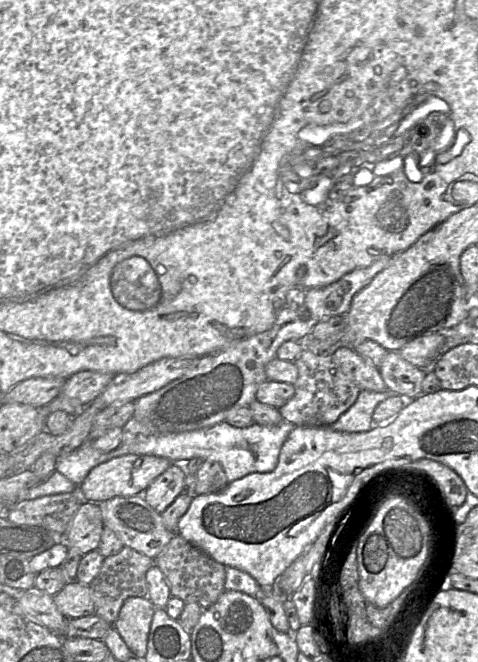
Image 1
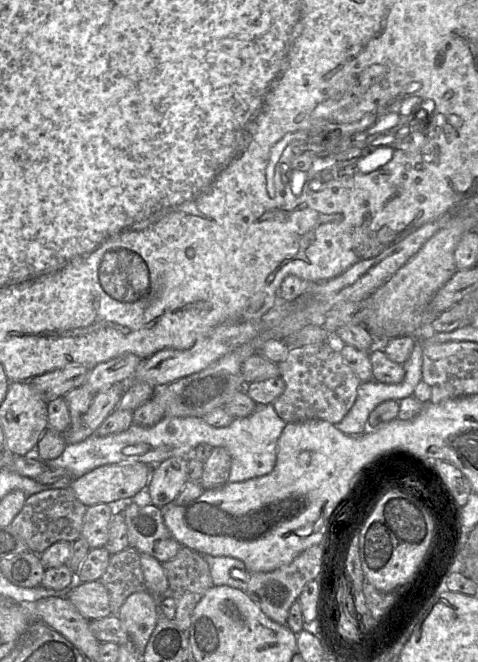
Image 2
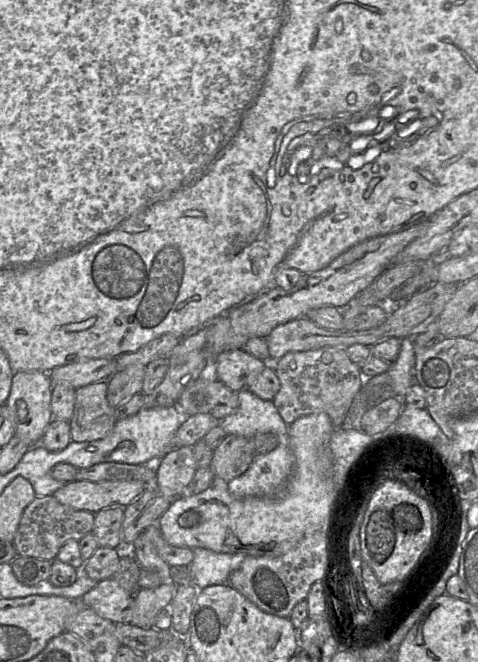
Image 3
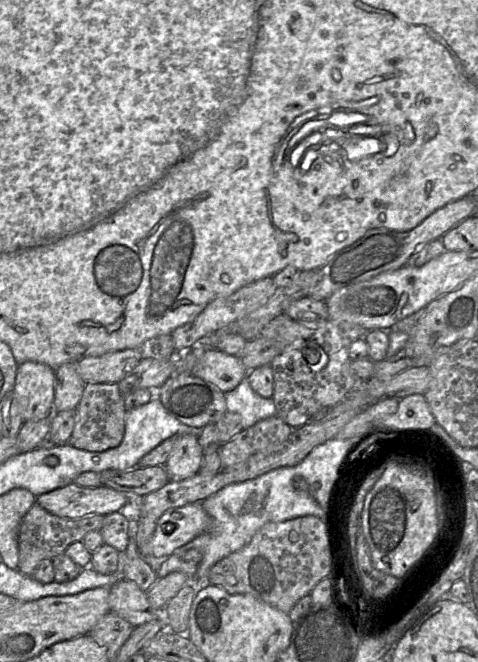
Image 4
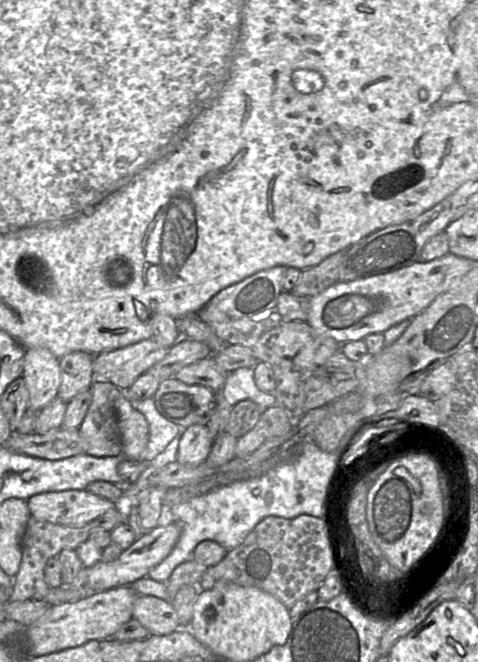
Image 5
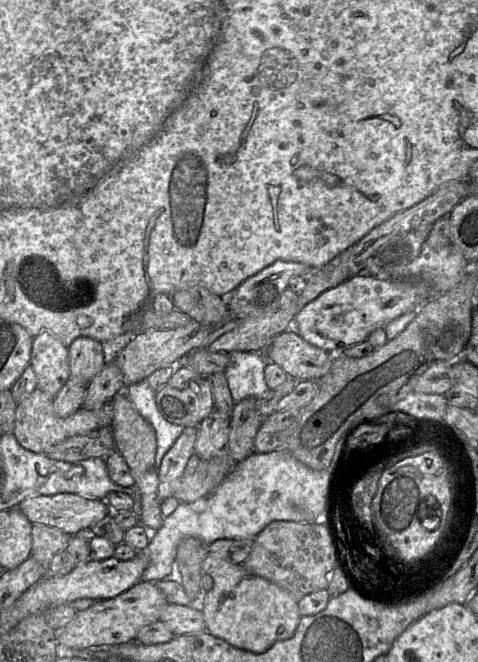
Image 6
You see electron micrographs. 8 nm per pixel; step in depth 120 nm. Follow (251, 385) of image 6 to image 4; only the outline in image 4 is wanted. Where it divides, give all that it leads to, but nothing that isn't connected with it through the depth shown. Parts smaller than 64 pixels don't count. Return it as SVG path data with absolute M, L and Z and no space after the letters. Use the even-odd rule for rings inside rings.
M247 377L235 389L225 393L225 401L227 411L240 415L244 429L253 426L260 420L277 415L273 399L257 394Z

